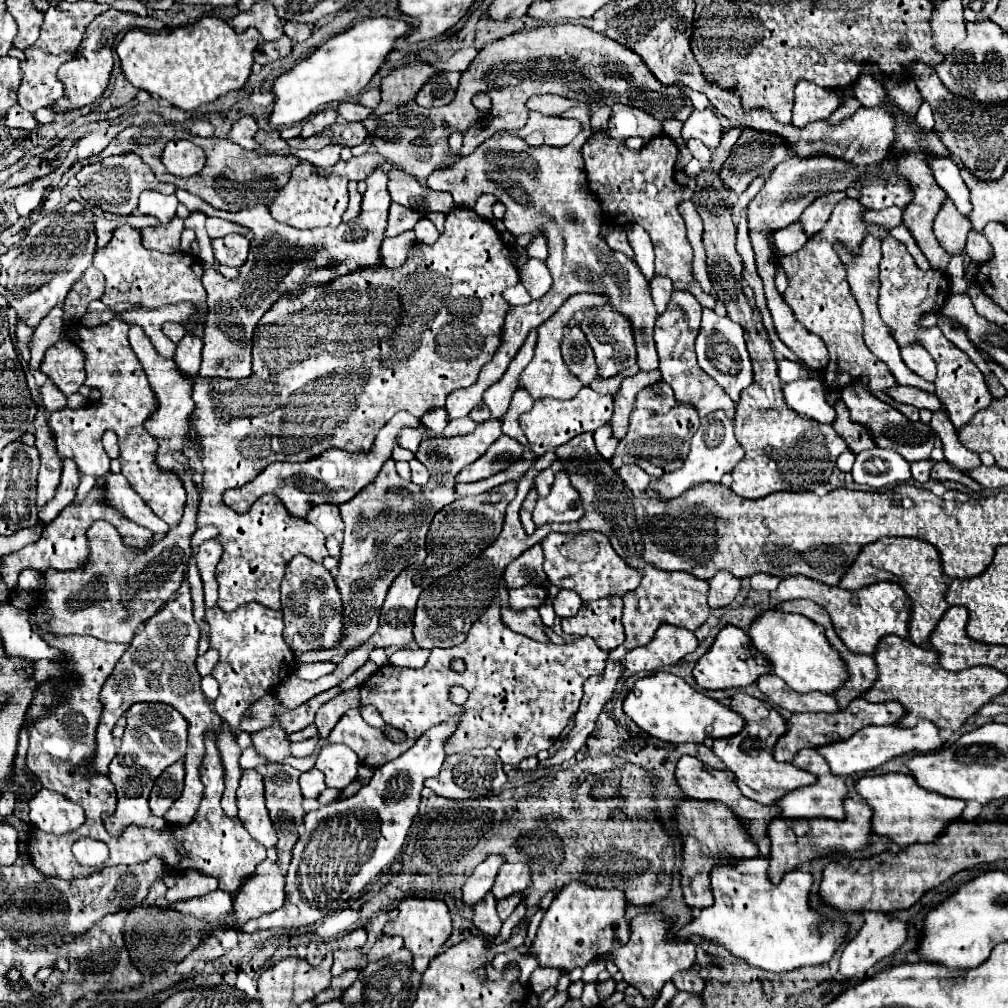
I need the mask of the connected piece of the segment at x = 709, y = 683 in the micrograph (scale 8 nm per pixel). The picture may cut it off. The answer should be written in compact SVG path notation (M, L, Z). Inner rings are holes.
M724 626L718 636L714 638L708 652L696 662L692 674L700 688L706 690L718 690L718 688L744 688L758 680L758 676L772 672L770 662L766 662L766 656L762 656L750 642L748 634L736 626Z

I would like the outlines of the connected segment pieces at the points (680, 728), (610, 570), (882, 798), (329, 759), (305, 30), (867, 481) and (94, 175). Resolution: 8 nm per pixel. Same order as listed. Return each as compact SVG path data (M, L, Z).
M668 672L638 678L634 688L624 698L624 714L646 734L674 744L704 742L706 738L728 738L744 728L744 718L740 714L694 690L682 678Z
M550 532L542 540L544 548L544 572L548 580L558 588L572 588L584 602L598 600L604 596L624 596L640 584L642 574L630 568L612 550L608 538L600 532L590 534L554 534Z
M906 774L862 776L854 786L862 800L872 808L872 832L880 838L888 838L898 846L910 846L914 842L934 842L934 838L944 830L946 822L958 820L964 810L964 800L928 792Z
M324 744L316 760L316 768L326 776L326 786L338 790L344 790L356 778L358 766L358 756L344 744Z
M286 22L284 24L284 34L294 40L294 42L304 42L310 36L310 26L308 24L300 24L300 22Z
M862 450L860 454L856 454L852 476L854 482L880 490L884 486L908 482L910 464L894 450Z
M122 154L122 156L110 156L104 158L102 162L86 164L76 178L80 180L80 194L90 206L98 206L106 212L112 214L132 214L134 208L138 206L138 196L144 190L156 190L162 194L172 194L174 186L172 184L160 184L158 178L150 172L150 168L136 156L136 154Z

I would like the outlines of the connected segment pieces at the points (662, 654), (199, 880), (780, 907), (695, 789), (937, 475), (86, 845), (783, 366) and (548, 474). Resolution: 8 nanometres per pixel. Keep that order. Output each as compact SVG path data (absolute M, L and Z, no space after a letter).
M662 624L650 644L630 650L622 658L622 664L626 668L624 676L632 676L636 672L656 672L664 666L672 666L688 652L694 652L696 646L698 640L694 632L678 628L674 624Z
M186 870L176 876L176 886L166 892L166 900L170 904L176 904L190 898L198 898L216 888L218 888L218 880L214 880L212 876L206 876L198 870Z
M750 858L734 860L734 864L714 864L710 872L714 904L702 908L696 918L676 930L678 938L692 934L712 944L724 946L730 954L746 960L750 966L758 966L770 972L788 972L800 966L822 964L832 958L846 930L838 930L838 936L822 936L818 930L822 918L808 908L808 892L812 888L812 876L802 870L786 872L780 884L770 884L766 876L768 860Z
M682 756L676 764L676 782L688 798L718 800L726 806L736 804L742 796L734 784L734 774L728 770L714 770L698 758Z
M940 460L940 462L934 462L934 468L932 468L932 472L930 472L930 478L932 480L954 480L954 482L960 482L960 484L964 484L964 486L968 486L968 488L972 488L974 492L980 492L982 488L980 488L980 484L978 482L974 482L968 474L964 474L964 472L960 472L960 470L950 470L952 468L952 464L948 462L948 460Z
M90 837L81 838L72 846L72 853L76 860L86 866L98 866L109 857L107 844Z
M780 358L778 360L778 376L780 376L782 384L786 384L786 382L800 380L800 378L810 378L810 370L802 362L792 362L792 360Z
M548 468L548 470L542 470L542 472L536 474L536 478L534 478L534 486L536 486L540 498L544 498L544 496L550 492L552 482L554 482L554 472L552 472L550 468Z

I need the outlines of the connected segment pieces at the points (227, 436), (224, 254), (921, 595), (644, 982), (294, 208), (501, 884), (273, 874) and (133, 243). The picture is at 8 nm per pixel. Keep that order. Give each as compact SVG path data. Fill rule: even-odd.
M452 208L445 216L444 234L440 234L438 242L434 246L414 246L408 254L408 260L400 266L400 268L362 268L362 270L356 270L352 274L346 274L330 284L324 284L320 288L308 288L304 290L296 300L290 300L286 296L282 296L264 316L262 320L258 322L256 330L254 330L254 350L252 350L252 376L248 376L246 380L226 380L226 378L202 378L197 376L192 386L192 398L194 398L194 412L191 415L191 427L195 429L196 439L195 444L200 447L198 454L200 454L200 462L204 466L204 472L202 472L202 488L200 488L200 504L198 504L198 516L196 516L196 526L202 528L202 526L217 526L220 529L220 536L218 542L222 544L224 548L224 554L222 554L222 560L218 562L218 568L216 568L216 580L218 580L218 606L214 608L206 609L206 622L210 624L210 646L216 648L220 652L220 660L218 664L214 666L212 670L212 676L218 680L220 684L220 694L214 702L214 710L218 712L218 716L230 726L230 732L232 736L238 736L240 734L240 722L242 718L246 716L246 712L250 710L250 704L254 704L256 700L260 700L262 696L268 696L270 690L274 686L278 686L290 672L292 672L292 662L294 662L294 654L292 650L288 648L288 644L284 642L282 638L282 612L280 612L280 596L278 596L278 590L280 590L280 582L282 582L282 576L284 576L284 568L286 568L286 562L296 556L296 554L306 554L310 556L314 562L322 562L328 552L326 552L326 546L324 546L324 536L314 525L310 524L304 518L296 518L292 516L286 506L276 498L276 496L262 496L246 514L238 514L231 508L228 508L222 502L222 494L228 490L228 488L240 488L244 484L248 484L250 480L254 480L270 462L276 462L276 460L282 460L282 462L306 462L318 454L322 454L324 450L328 448L342 448L342 450L348 450L348 452L370 452L370 448L374 446L374 440L380 432L380 428L384 424L388 424L388 420L400 412L400 410L406 410L410 412L412 416L416 418L422 418L424 412L428 412L430 408L436 408L436 406L444 406L446 402L446 396L452 392L452 390L458 390L458 388L466 388L470 384L476 382L478 378L478 372L480 368L494 356L498 344L500 344L500 334L502 334L502 324L504 324L504 318L506 318L506 312L512 308L504 298L502 298L502 292L510 286L516 286L520 282L520 276L518 276L518 268L514 266L512 262L512 250L502 244L500 240L500 234L496 232L496 228L480 218L474 210L468 210L468 208ZM284 438L290 438L290 440L300 440L304 438L304 452L306 454L290 454L290 446L274 446L274 442L280 442Z
M230 234L224 238L212 240L214 256L221 264L238 268L246 262L246 256L250 252L250 240L240 234Z
M884 536L876 540L874 544L866 544L858 554L858 560L848 568L846 576L838 582L840 588L846 590L856 590L864 588L874 582L896 582L898 586L904 588L904 592L910 598L912 604L912 616L910 616L910 626L908 626L908 638L914 644L924 644L942 618L942 614L950 608L948 602L944 600L946 592L946 582L942 580L942 562L938 556L938 550L918 538L908 538L908 536Z
M640 914L630 922L628 944L612 952L614 962L622 972L624 980L630 986L634 986L646 1000L656 1000L664 984L672 980L674 972L692 968L696 960L696 946L690 940L668 938L668 928L670 928L670 920L666 920L662 914Z
M300 162L298 168L292 172L286 188L280 190L278 198L268 208L278 222L296 228L314 228L314 226L338 226L346 206L348 206L346 176L318 176L314 174L310 162Z
M502 864L494 880L494 898L502 900L504 896L524 892L530 884L530 866L528 864Z
M268 858L258 864L256 874L238 888L238 896L232 900L234 924L242 926L250 918L272 912L284 902L284 876L276 862Z
M120 226L114 232L112 240L104 248L96 250L92 266L98 268L106 276L106 290L100 298L106 306L128 302L128 304L144 306L152 310L152 308L160 308L166 304L190 302L198 308L198 312L192 314L186 322L182 322L182 326L186 334L202 338L205 326L200 322L200 316L206 310L206 290L202 288L204 270L196 256L186 254L186 252L164 254L158 250L148 250L140 242L140 230L132 226Z

